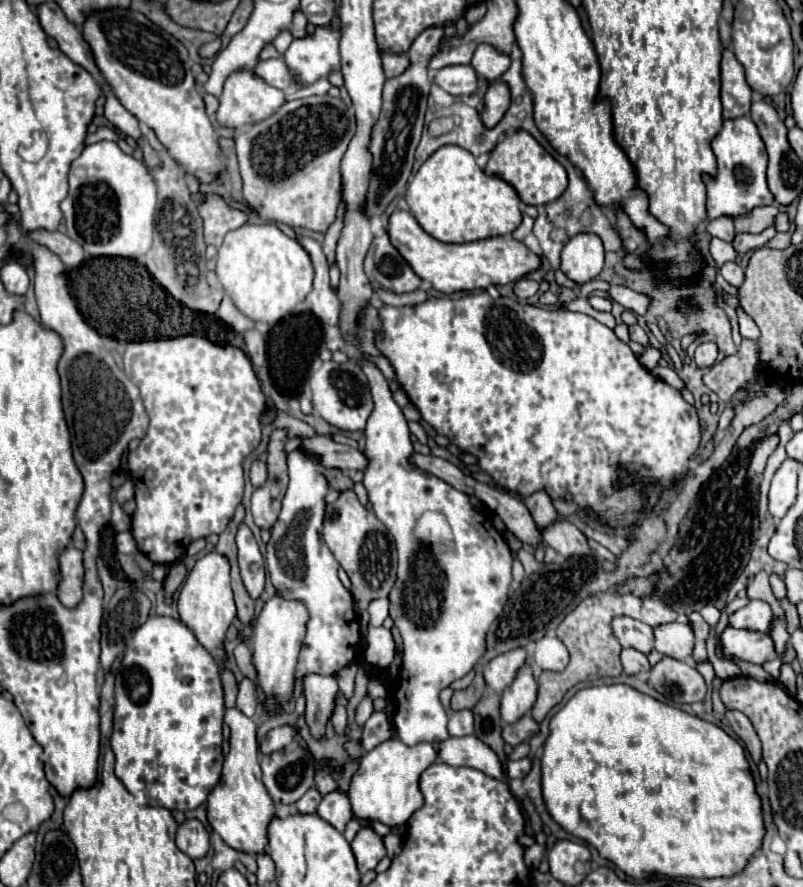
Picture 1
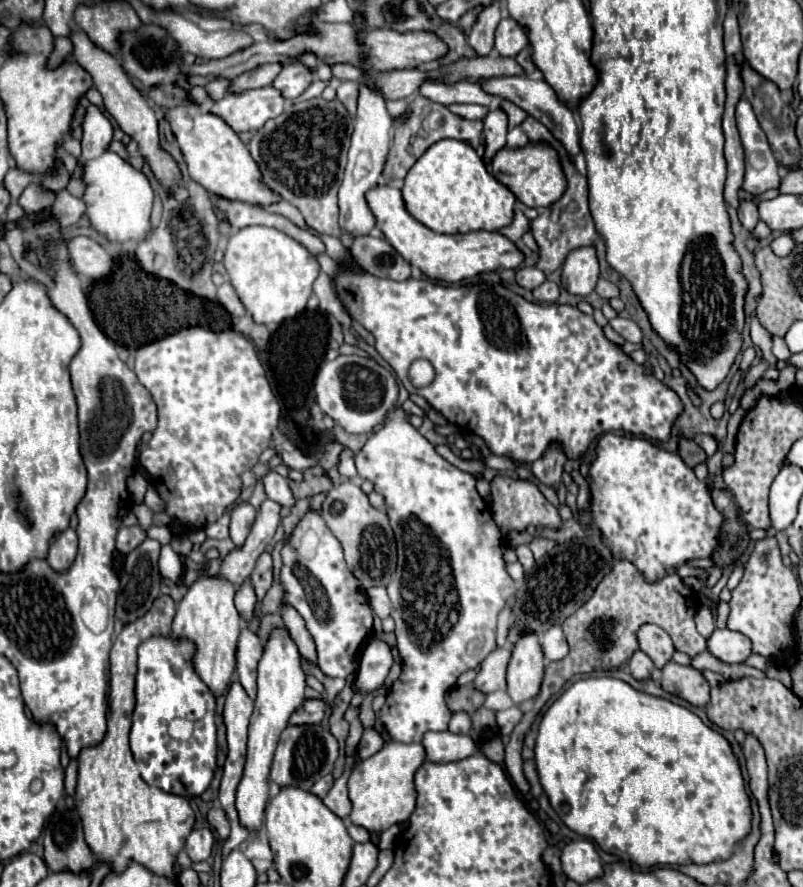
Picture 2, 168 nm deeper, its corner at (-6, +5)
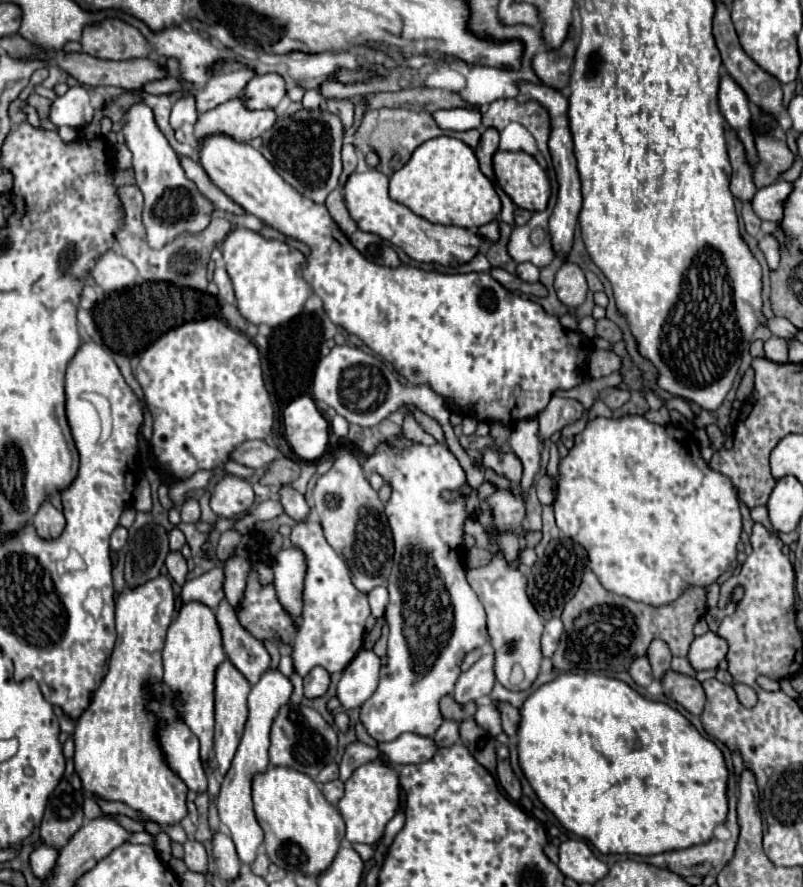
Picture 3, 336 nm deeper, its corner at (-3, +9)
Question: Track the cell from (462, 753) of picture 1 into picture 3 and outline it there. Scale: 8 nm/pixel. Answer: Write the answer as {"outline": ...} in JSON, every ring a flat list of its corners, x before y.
{"outline":[[403,733,399,739,391,743,379,743,379,751,387,755,393,765,421,763,433,759,437,747,429,737,417,737,417,733]]}

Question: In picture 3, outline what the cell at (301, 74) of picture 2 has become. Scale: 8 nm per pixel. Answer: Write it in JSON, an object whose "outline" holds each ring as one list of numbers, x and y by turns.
{"outline":[[279,73,255,75,243,91,245,105,249,109,275,109,277,103,287,95,287,83]]}

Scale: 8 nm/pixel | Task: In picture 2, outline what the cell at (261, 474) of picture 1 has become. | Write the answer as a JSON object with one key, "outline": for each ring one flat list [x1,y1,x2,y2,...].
{"outline":[[266,473,262,477,262,483,264,483,268,499,276,501,280,507,288,507,288,509,294,507,296,499,294,499,294,495,292,495,292,491,288,487,288,479,280,477,278,473]]}

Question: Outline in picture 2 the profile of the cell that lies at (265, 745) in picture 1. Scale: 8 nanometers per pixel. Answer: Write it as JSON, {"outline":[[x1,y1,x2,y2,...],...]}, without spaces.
{"outline":[[306,699,290,717,290,725,306,725,306,723,320,723,326,711,324,699]]}

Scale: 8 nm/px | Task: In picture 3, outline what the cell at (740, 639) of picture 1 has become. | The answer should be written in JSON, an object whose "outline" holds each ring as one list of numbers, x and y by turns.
{"outline":[[707,631,705,635,697,637,691,643,689,649,689,661,695,667,695,671,703,671,703,669,717,669,717,665,725,659,727,655,727,641,723,637,719,637,713,631]]}

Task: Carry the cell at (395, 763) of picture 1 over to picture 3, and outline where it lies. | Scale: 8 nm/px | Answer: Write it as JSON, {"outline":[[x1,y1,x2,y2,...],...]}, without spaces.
{"outline":[[381,759,361,765,361,769,355,769,353,777,345,781,345,795,341,797,337,809,347,825,345,837,351,843,359,841,359,843,375,845,381,839,387,821,399,809,399,773,395,771,395,767,391,767]]}

